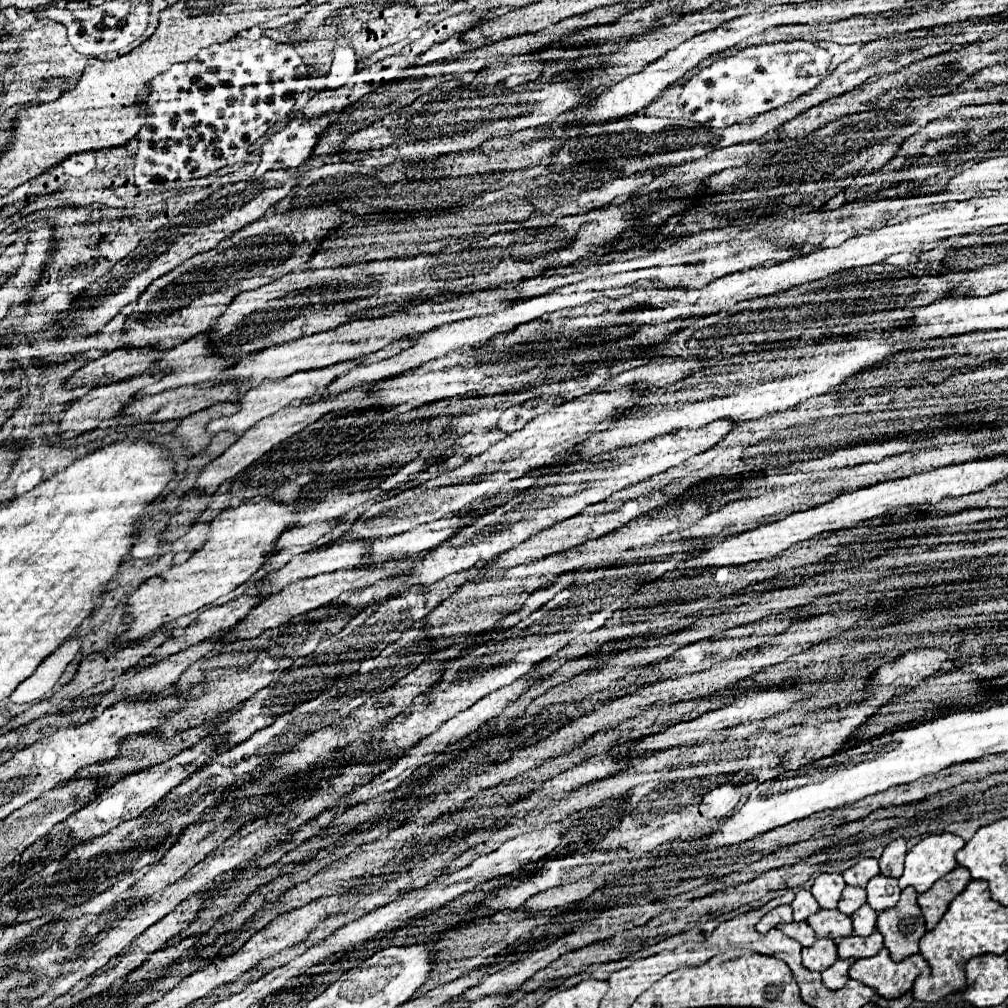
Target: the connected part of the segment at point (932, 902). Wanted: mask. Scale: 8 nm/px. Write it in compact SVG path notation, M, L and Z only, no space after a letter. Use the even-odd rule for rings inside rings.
M956 867L952 869L944 879L938 879L928 891L918 895L918 905L922 909L922 915L926 919L926 929L934 929L940 917L946 913L948 903L968 885L972 877L968 875L968 869Z

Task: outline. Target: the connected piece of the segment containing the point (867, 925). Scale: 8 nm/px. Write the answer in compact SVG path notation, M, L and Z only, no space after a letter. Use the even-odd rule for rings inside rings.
M866 903L856 911L852 913L852 923L854 923L854 935L870 935L874 929L876 929L876 917L878 913L872 911L872 907L868 907Z

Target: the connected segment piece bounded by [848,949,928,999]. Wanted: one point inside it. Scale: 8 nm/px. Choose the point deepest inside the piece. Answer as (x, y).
(890, 979)

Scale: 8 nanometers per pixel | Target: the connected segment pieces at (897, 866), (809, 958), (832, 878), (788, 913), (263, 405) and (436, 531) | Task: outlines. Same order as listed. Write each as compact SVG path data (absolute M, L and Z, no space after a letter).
M892 839L892 843L888 843L884 847L884 853L880 857L880 873L888 875L888 877L900 877L902 869L904 869L904 855L906 855L906 839Z
M818 939L812 947L802 949L802 963L810 971L824 971L838 959L834 939Z
M820 873L810 891L822 909L836 909L844 885L842 873Z
M778 905L772 911L768 911L756 925L756 931L766 933L768 929L780 925L780 923L790 923L792 921L792 907L790 905Z
M400 341L400 343L394 343L394 345L388 345L376 353L370 353L370 355L364 355L364 357L358 357L358 359L352 359L352 361L344 361L344 363L336 363L332 367L324 367L324 369L316 369L316 371L304 371L304 373L296 373L296 375L290 375L286 379L280 379L280 381L266 381L254 389L248 389L244 391L244 395L240 395L238 399L238 411L234 415L228 415L228 417L220 417L220 419L212 419L212 423L208 423L208 435L214 437L218 431L230 431L230 433L244 433L246 429L250 429L252 425L256 425L260 419L276 413L280 407L286 407L294 401L300 401L300 399L306 399L310 397L312 393L324 389L330 381L334 381L338 375L344 375L346 371L350 371L354 365L358 363L374 363L374 361L380 361L380 359L388 359L388 357L394 357L398 351L402 351L404 347L408 347L410 343L408 341Z
M472 501L466 509L448 515L444 519L438 519L434 523L420 525L416 529L410 529L400 535L384 537L372 541L372 555L364 559L364 565L380 563L380 559L394 559L404 555L418 555L426 549L434 549L436 545L448 541L458 529L464 525L470 525L476 517L480 517L484 511L484 501Z

